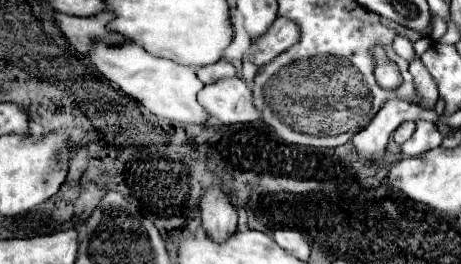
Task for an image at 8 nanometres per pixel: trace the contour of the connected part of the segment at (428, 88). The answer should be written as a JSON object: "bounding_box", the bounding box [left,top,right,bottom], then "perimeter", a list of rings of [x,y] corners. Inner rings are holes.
{"bounding_box":[410,56,438,110],"perimeter":[[[418,56],[414,60],[410,60],[410,74],[414,78],[414,86],[416,86],[416,94],[418,94],[418,104],[422,108],[434,110],[436,100],[438,100],[438,88],[434,84],[432,76],[422,66],[422,62],[420,62]]]}

